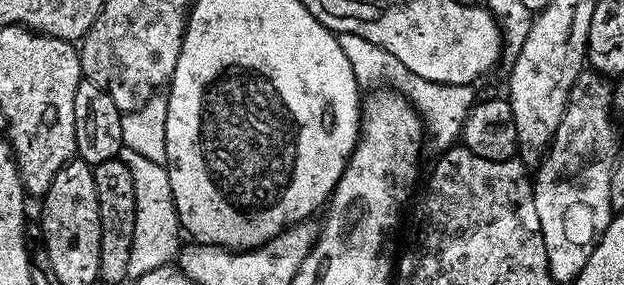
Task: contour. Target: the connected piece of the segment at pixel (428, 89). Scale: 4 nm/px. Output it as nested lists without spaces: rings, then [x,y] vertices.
[[[339,33],[338,46],[342,46],[346,58],[350,58],[350,66],[354,66],[354,78],[361,89],[368,90],[383,85],[380,84],[383,80],[389,80],[392,83],[389,85],[412,103],[412,107],[424,122],[430,144],[433,144],[436,150],[447,150],[461,139],[462,121],[468,117],[468,111],[478,100],[475,92],[477,89],[473,85],[439,84],[426,78],[418,78],[418,74],[406,70],[406,66],[402,66],[402,62],[394,58],[394,54],[382,50],[382,46],[374,46],[374,42],[366,42],[366,38],[358,38],[358,34]]]

